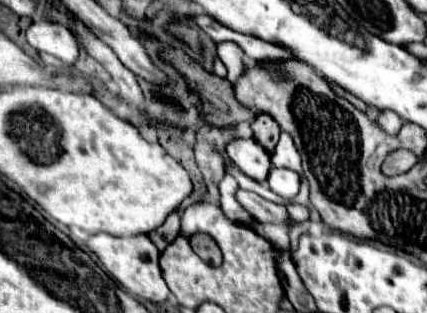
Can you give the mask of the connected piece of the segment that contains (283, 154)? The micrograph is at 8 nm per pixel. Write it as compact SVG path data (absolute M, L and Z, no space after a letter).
M281 133L281 139L275 147L275 153L273 153L271 161L273 161L275 167L285 167L285 169L291 169L291 171L299 173L301 195L305 195L305 199L309 199L309 185L307 185L307 179L305 179L305 173L303 173L303 167L301 167L301 157L299 157L297 147L295 147L289 133Z

